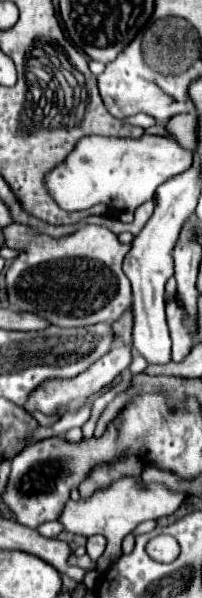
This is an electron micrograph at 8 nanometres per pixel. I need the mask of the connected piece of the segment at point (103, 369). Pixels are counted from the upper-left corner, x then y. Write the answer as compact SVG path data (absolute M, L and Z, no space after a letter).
M117 345L113 347L109 353L105 353L99 361L95 361L87 371L83 371L77 377L71 379L49 379L40 384L29 395L24 409L25 411L41 411L45 415L55 415L59 411L59 407L71 407L75 403L83 403L95 395L99 395L107 385L111 385L111 381L121 375L131 363L131 349L125 345Z

